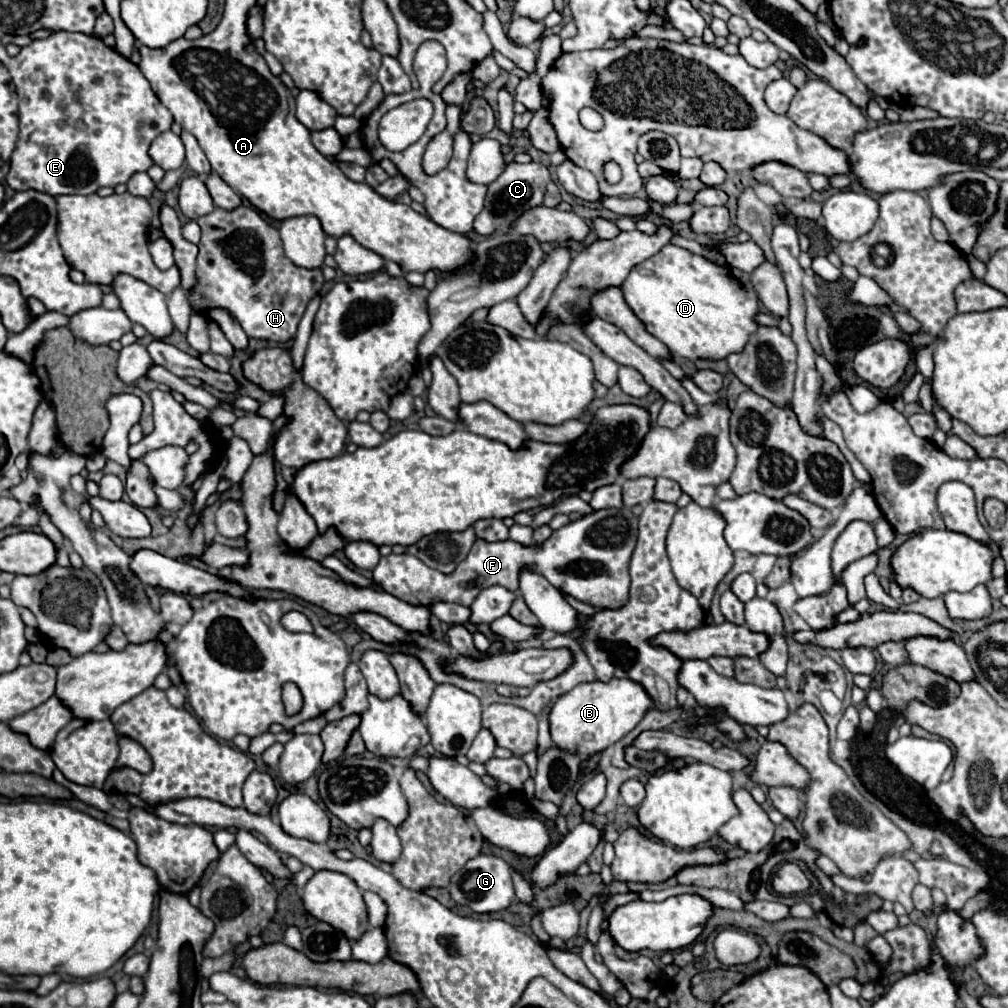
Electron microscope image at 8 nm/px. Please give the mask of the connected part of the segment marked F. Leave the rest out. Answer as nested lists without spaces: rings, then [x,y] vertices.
[[[605,508],[591,512],[567,526],[553,530],[543,544],[523,546],[513,540],[485,542],[475,540],[469,556],[457,564],[451,574],[429,568],[411,554],[389,554],[373,568],[373,582],[385,592],[415,606],[435,602],[455,602],[471,606],[483,588],[503,586],[511,592],[519,588],[521,570],[533,570],[545,576],[563,594],[587,602],[595,608],[617,610],[629,602],[629,560],[637,542],[637,516],[627,508]]]

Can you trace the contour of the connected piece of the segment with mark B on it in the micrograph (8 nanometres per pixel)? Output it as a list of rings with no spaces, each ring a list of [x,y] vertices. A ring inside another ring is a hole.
[[[613,678],[607,684],[599,680],[579,684],[559,696],[553,706],[555,708],[551,708],[549,712],[549,732],[553,744],[565,752],[587,758],[619,742],[629,730],[633,730],[651,708],[651,700],[641,684],[633,680]]]

